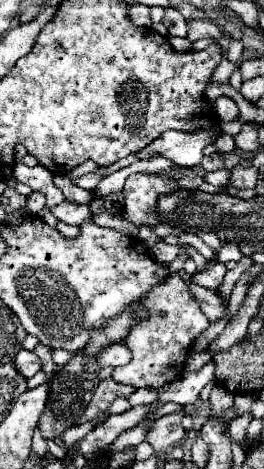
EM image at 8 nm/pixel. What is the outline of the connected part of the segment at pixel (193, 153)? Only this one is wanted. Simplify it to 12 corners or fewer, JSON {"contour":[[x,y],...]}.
{"contour":[[221,128],[163,132],[139,158],[161,154],[193,168]]}

